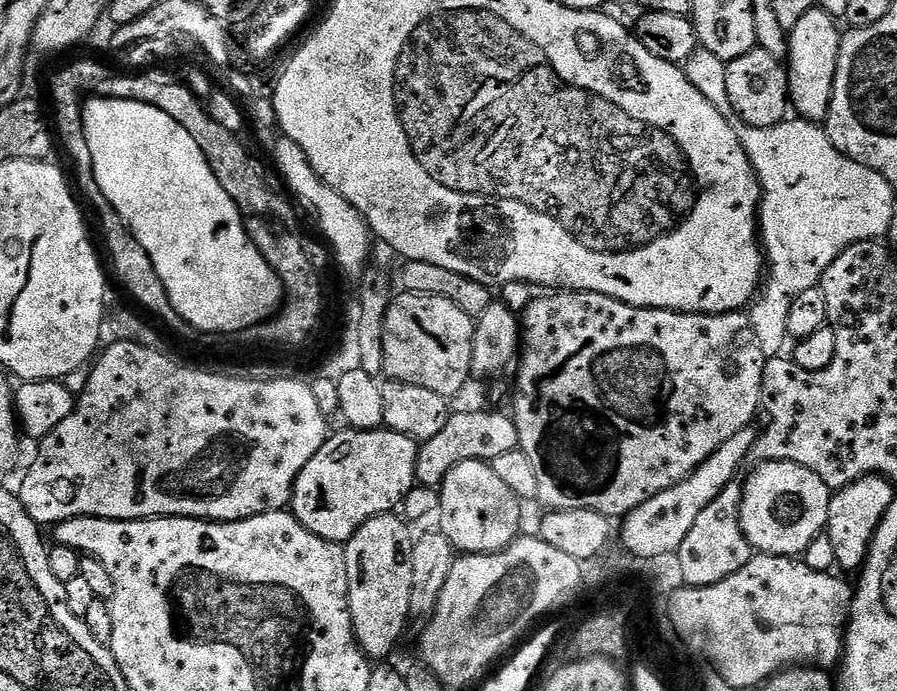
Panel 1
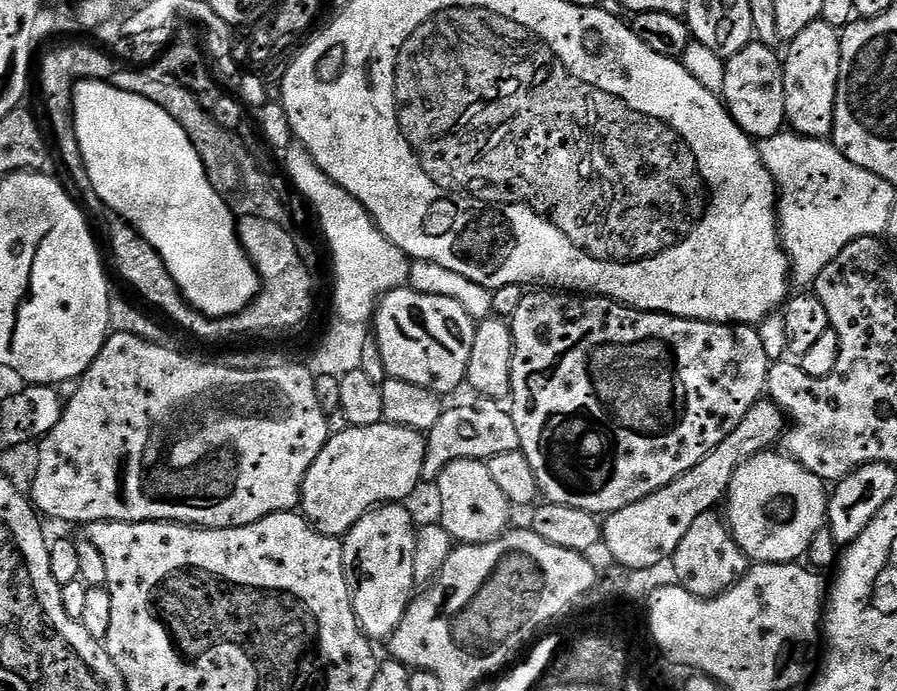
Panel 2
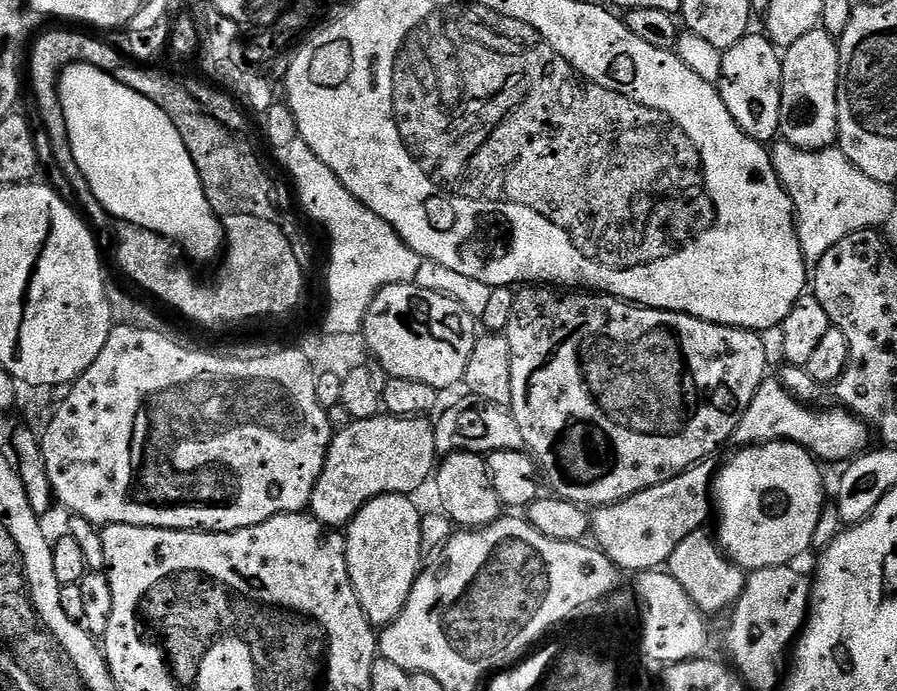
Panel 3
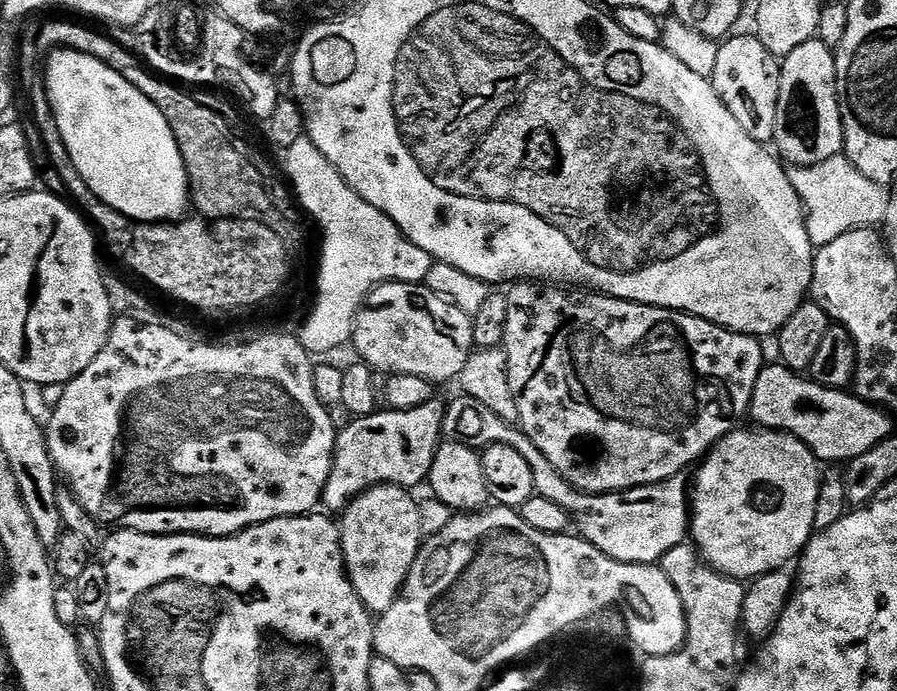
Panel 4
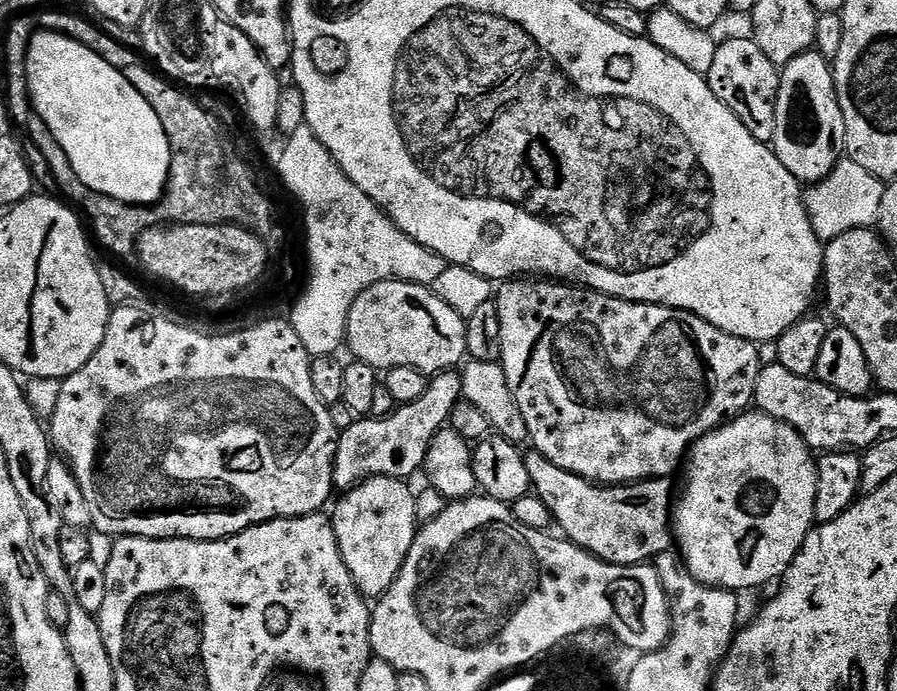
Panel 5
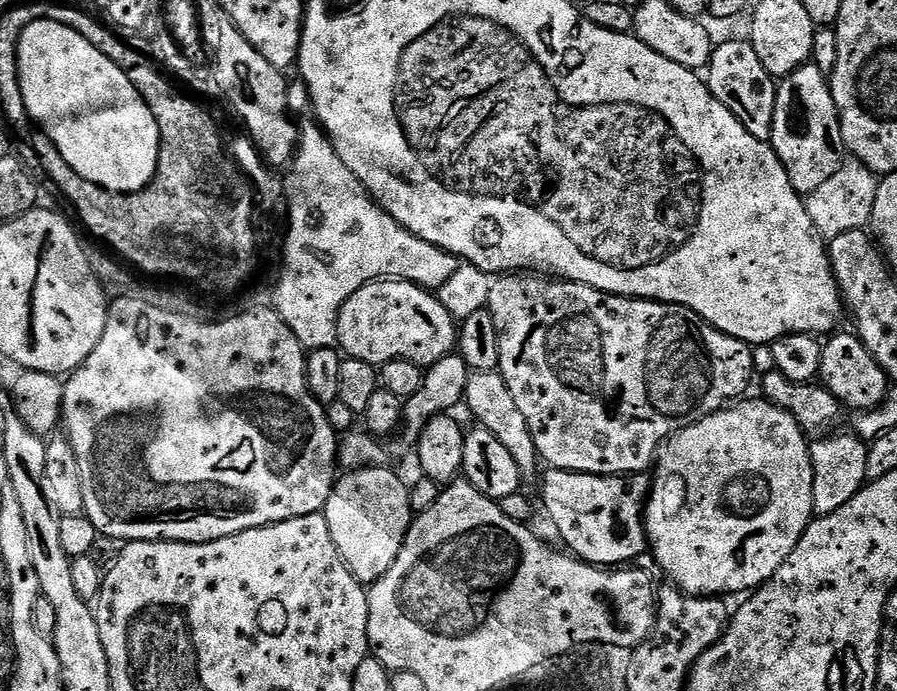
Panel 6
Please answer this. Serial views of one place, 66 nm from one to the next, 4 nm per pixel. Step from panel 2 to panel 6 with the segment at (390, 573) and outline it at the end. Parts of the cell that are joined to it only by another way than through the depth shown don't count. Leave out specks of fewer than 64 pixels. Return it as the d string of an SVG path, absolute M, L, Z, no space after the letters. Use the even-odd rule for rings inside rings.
M388 466L354 468L343 475L333 483L322 515L330 526L330 538L334 538L338 554L342 554L354 578L371 586L394 566L394 558L398 558L413 522L410 489L404 484L401 473L391 472Z

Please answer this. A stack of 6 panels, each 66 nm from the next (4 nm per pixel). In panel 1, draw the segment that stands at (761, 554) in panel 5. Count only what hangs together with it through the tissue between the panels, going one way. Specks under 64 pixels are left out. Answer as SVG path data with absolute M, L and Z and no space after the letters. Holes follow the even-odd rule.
M764 462L760 472L752 476L749 484L743 485L744 503L742 523L746 538L760 554L802 554L816 536L825 531L830 514L833 489L808 472L806 466Z

